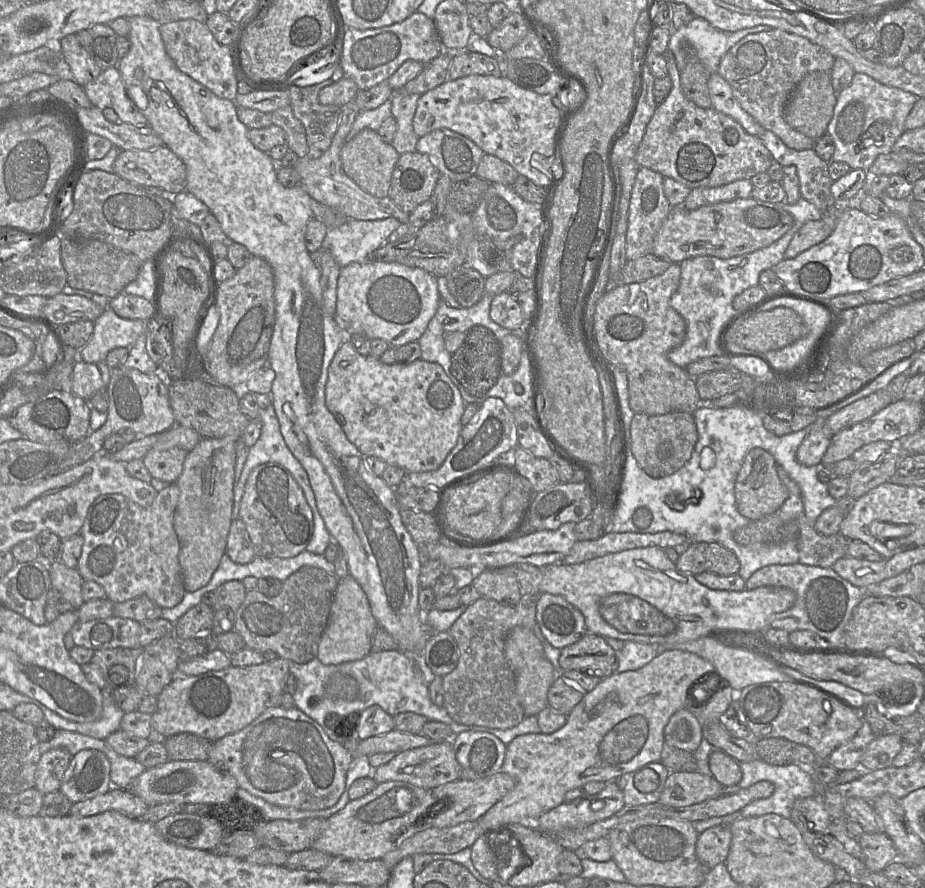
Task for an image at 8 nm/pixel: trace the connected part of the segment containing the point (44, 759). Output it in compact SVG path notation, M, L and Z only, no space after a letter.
M52 748L42 753L35 772L34 787L43 795L58 791L71 758L65 748Z

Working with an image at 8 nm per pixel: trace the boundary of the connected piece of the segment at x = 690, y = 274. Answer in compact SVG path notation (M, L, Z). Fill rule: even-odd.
M802 197L793 204L782 203L782 207L792 215L794 223L781 238L771 245L728 259L697 256L679 263L680 283L671 296L670 302L673 308L685 319L687 329L683 343L668 353L671 362L686 368L689 363L700 358L726 355L730 357L731 364L740 371L756 379L770 382L768 363L756 356L731 356L725 345L725 336L731 323L740 314L732 304L735 296L749 287L758 285L760 273L766 269L772 269L784 259L785 251L797 230L805 222L819 220L823 215L822 211Z

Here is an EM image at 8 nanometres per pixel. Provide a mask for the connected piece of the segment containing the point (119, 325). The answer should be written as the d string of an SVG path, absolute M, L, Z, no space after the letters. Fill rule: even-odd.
M108 307L94 321L94 331L87 344L78 351L78 358L87 363L105 361L111 350L128 348L142 333L147 333L148 322L121 318Z

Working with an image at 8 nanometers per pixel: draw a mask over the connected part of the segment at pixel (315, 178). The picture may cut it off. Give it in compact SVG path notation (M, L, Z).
M354 98L342 107L339 126L328 150L319 158L302 158L294 166L299 176L299 184L315 201L336 209L348 218L378 220L393 217L399 220L400 223L407 224L409 213L402 211L389 196L379 198L362 189L347 176L342 168L340 153L359 112L359 107Z

